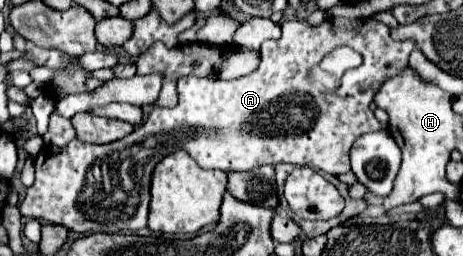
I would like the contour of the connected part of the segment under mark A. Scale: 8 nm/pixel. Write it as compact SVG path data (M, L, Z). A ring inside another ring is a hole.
M368 16L368 18L358 18L358 20L346 20L346 18L326 18L322 24L318 26L312 26L308 24L306 20L294 20L294 22L282 22L282 36L278 40L266 40L260 48L260 56L262 56L262 62L258 66L256 72L248 74L248 76L242 76L238 80L222 80L222 78L196 78L196 76L184 76L180 82L178 82L178 96L180 96L180 102L178 106L174 108L154 108L148 116L148 120L140 126L134 128L132 134L112 142L112 144L106 144L106 146L96 146L96 144L84 144L80 140L72 140L70 144L58 148L58 146L44 146L42 152L34 158L34 166L36 166L36 180L34 184L28 188L28 194L26 194L24 200L20 202L18 210L24 218L42 218L42 220L48 220L52 224L62 224L66 226L68 230L74 230L74 232L80 232L80 234L92 234L92 232L120 232L120 234L132 234L140 228L146 228L146 220L148 220L148 204L150 204L150 198L148 198L148 186L150 186L150 176L152 176L152 170L154 166L164 158L168 156L170 152L176 152L176 150L186 150L190 152L190 156L202 166L202 168L218 168L218 170L224 170L224 172L248 172L256 166L264 166L264 164L270 164L270 166L276 166L280 162L288 162L288 164L298 164L298 166L312 166L316 170L324 170L328 174L344 174L350 170L350 148L354 144L356 138L360 138L362 134L366 132L374 132L374 130L382 130L380 122L376 120L372 110L370 110L370 104L374 102L374 96L380 89L382 84L386 80L392 78L395 75L402 74L406 68L408 68L408 56L410 52L414 50L414 46L410 42L394 42L390 38L390 28L386 24L382 24L380 20L376 20L374 16ZM338 46L350 46L354 48L356 52L360 52L360 56L364 58L362 66L354 68L352 72L346 72L346 88L336 88L336 90L322 90L320 88L320 82L312 80L312 70L314 66L318 66L322 62L322 58L336 50ZM368 54L382 54L382 62L378 62L376 56L368 56Z

